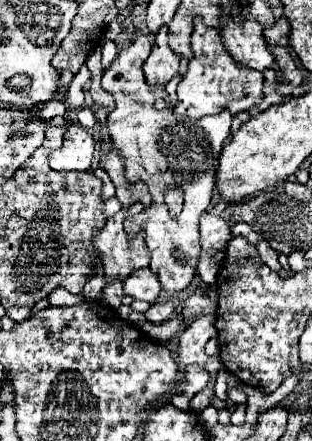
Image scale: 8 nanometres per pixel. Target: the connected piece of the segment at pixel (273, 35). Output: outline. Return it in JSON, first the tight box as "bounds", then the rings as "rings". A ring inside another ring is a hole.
{"bounds":[264,17,290,47],"rings":[[[282,17],[274,23],[274,27],[270,27],[268,31],[264,31],[266,35],[266,41],[270,45],[280,45],[280,47],[288,47],[290,41],[288,41],[288,33],[290,33],[290,23]]]}

